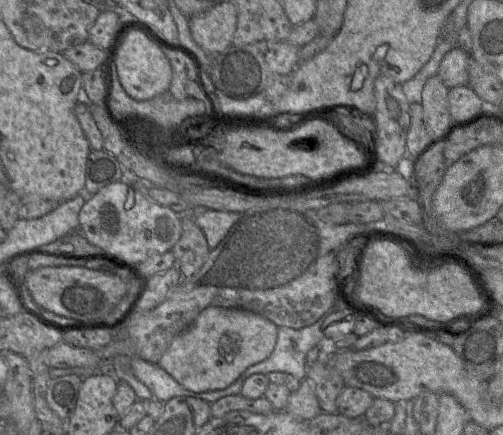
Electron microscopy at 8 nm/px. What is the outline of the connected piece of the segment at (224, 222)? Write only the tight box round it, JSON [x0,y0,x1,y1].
[190,208,241,250]

